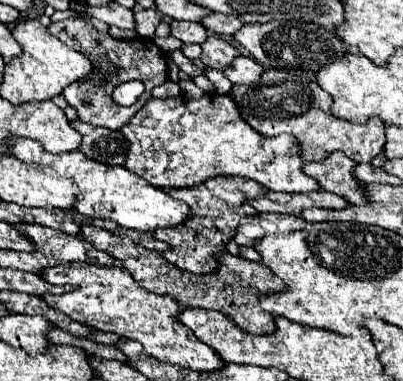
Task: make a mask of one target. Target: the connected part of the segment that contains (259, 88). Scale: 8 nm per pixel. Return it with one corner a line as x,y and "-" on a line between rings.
264,70
258,84
232,84
230,98
236,102
242,118
262,136
290,134
296,138
300,156
304,162
322,160
334,150
344,152
354,162
370,162
376,154
382,152
386,136
384,122
376,116
368,118
366,124
352,124
330,116
330,96
318,88
314,80
304,80
288,70

